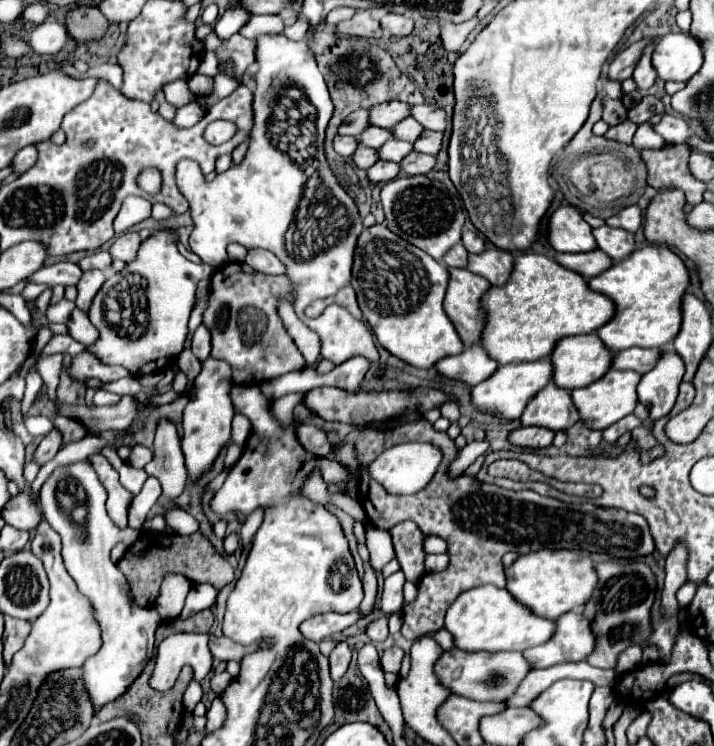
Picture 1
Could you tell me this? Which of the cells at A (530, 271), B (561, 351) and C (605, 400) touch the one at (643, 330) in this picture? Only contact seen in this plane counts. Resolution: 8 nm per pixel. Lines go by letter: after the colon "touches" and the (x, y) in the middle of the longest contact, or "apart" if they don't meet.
A: touches (607, 297)
B: touches (604, 343)
C: apart

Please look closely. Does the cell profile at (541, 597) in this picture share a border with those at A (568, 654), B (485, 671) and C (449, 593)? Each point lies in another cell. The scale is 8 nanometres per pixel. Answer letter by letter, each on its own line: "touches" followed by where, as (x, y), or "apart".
A: touches (568, 611)
B: apart
C: touches (556, 548)

